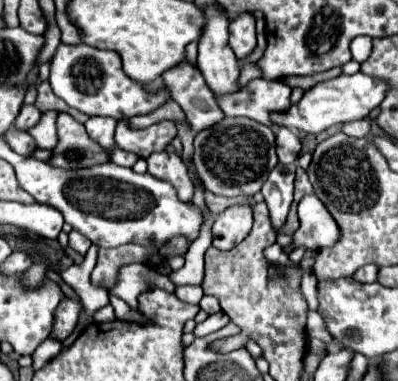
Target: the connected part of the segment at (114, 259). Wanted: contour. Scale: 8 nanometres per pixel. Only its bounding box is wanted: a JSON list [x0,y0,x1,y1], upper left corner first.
[91,246,155,288]

